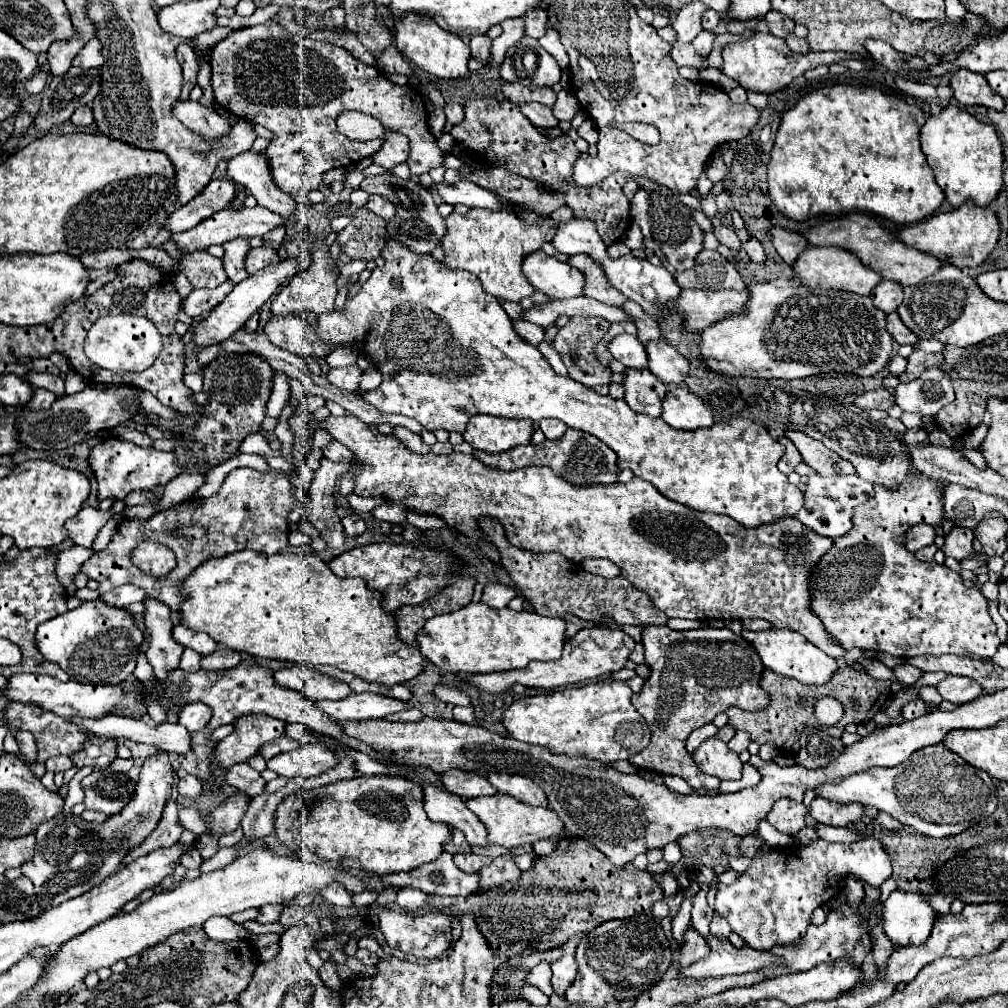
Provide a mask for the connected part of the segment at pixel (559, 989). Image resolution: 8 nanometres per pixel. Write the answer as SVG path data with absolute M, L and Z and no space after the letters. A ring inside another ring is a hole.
M563 955L557 963L551 965L551 969L553 969L553 989L555 989L557 995L563 995L565 989L577 977L577 961L575 961L575 955Z

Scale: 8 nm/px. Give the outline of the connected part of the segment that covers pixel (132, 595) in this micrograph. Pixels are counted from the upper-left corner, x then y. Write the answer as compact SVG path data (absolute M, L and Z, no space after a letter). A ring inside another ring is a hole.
M123 585L123 587L111 589L109 593L101 595L101 601L105 605L113 605L113 607L125 607L129 603L137 603L137 601L143 601L143 599L145 599L145 591L137 589L133 585Z

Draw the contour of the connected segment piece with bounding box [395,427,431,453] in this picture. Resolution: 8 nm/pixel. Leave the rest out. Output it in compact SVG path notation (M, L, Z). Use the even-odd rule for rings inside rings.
M395 427L395 437L397 437L401 443L405 443L409 449L413 449L415 453L427 453L427 451L431 451L431 447L423 443L421 435L417 435L417 433L409 431L409 429Z

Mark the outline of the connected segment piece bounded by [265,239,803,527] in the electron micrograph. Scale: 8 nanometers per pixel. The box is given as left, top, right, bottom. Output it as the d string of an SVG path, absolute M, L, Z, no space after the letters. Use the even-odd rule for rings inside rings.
M387 239L385 247L381 249L381 257L385 259L385 265L375 267L371 277L361 285L359 293L345 301L343 313L333 311L329 317L319 317L315 327L311 327L305 317L271 317L265 327L269 341L293 353L323 353L323 341L333 345L353 341L361 351L369 353L383 375L377 389L359 391L363 401L377 407L385 415L399 413L413 417L429 431L445 429L449 433L463 433L467 421L477 413L531 421L553 417L563 421L567 427L595 435L609 445L617 453L619 469L631 469L620 472L619 482L630 481L635 473L635 477L653 483L667 499L695 511L721 513L733 517L743 527L759 527L761 523L773 523L781 517L793 517L801 507L803 493L777 469L783 449L763 425L739 417L727 423L717 423L709 429L679 431L669 427L661 417L635 413L623 399L617 401L609 395L603 397L571 377L555 375L539 349L517 337L511 317L493 295L487 295L481 289L477 277L471 273L463 269L449 269L437 259L421 257L391 239ZM397 275L403 279L401 289L391 285L393 277Z

